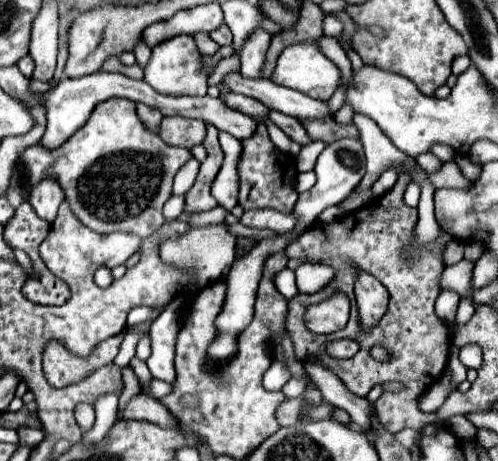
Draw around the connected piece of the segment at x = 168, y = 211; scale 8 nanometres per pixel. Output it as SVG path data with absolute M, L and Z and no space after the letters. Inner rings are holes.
M171 196L162 209L163 216L167 220L175 220L183 212L184 196Z

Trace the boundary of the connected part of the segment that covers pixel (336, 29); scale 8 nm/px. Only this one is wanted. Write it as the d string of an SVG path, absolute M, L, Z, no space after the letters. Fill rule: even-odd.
M328 14L324 18L324 36L338 36L338 34L342 34L342 30L344 30L344 24L336 16Z

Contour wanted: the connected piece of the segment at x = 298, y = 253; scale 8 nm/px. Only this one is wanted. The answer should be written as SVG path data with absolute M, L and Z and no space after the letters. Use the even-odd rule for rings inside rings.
M398 174L398 180L394 188L384 194L382 198L366 204L360 210L354 210L346 214L344 218L332 222L332 224L318 224L310 228L306 234L296 238L288 248L288 258L316 258L336 270L336 276L332 284L326 290L320 290L316 294L298 294L294 300L288 302L288 318L286 318L286 330L292 336L294 350L298 360L320 360L326 368L330 368L344 384L346 388L356 396L366 396L374 384L380 382L400 382L402 390L398 392L386 392L378 400L378 420L386 430L392 434L400 432L402 428L414 428L418 432L434 434L438 417L435 413L424 413L418 408L418 398L440 380L442 370L448 362L448 350L452 344L450 330L444 320L440 320L434 312L434 300L440 292L440 278L444 270L442 262L442 250L448 240L452 240L450 234L442 232L442 236L426 250L422 252L414 262L402 260L402 248L410 242L412 230L418 220L418 210L404 204L404 190L410 184L408 174ZM356 270L364 270L372 276L376 276L384 288L390 292L390 304L388 312L380 320L376 328L372 328L368 334L362 334L358 328L358 309L354 294L354 282L356 282ZM332 292L344 292L350 300L350 313L348 326L344 330L338 330L336 334L328 334L322 338L316 338L306 324L302 324L302 316L308 310L308 306L318 304L322 300L328 300ZM340 338L356 338L360 342L360 352L356 352L352 358L340 360L332 358L324 348L332 340ZM374 346L384 346L390 352L388 362L374 360L370 350Z

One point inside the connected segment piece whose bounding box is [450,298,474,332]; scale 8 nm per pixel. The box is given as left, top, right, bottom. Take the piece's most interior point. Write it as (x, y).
(466, 309)

